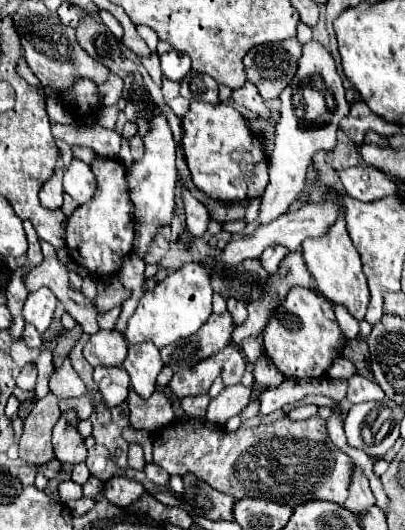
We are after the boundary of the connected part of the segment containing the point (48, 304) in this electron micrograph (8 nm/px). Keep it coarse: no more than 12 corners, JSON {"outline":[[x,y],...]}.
{"outline":[[49,288],[27,296],[23,316],[43,334],[53,320],[57,298]]}

